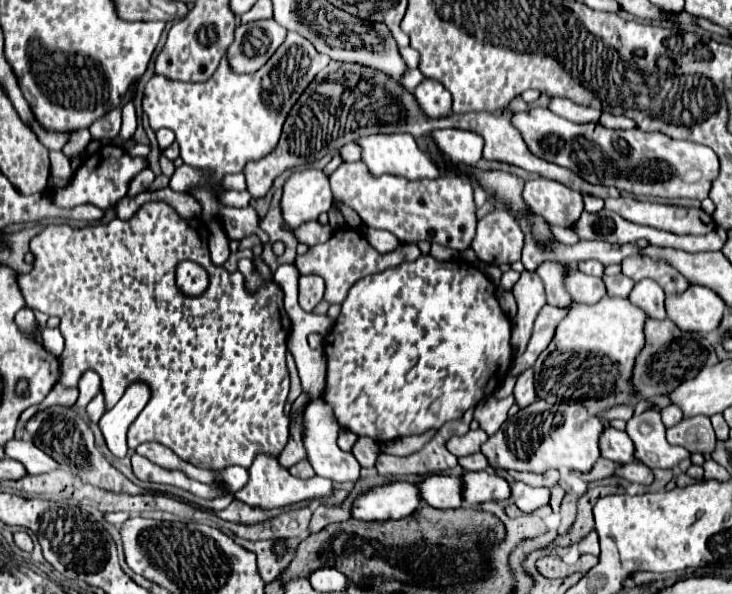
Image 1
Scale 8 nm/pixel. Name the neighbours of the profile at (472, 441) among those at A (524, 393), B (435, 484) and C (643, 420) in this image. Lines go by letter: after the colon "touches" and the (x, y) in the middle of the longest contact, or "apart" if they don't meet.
A: apart
B: apart
C: apart

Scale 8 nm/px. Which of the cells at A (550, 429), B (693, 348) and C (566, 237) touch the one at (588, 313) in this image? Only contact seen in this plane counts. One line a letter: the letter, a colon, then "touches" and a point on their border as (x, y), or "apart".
A: touches (568, 403)
B: touches (635, 360)
C: apart

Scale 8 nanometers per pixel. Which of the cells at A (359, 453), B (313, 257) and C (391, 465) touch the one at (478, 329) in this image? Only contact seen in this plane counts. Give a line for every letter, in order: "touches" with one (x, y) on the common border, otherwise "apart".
A: touches (370, 438)
B: touches (376, 273)
C: touches (455, 419)

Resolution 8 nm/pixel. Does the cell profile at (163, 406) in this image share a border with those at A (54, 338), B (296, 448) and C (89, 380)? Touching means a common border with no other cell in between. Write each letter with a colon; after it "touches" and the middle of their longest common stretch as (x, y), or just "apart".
A: touches (64, 341)
B: touches (287, 442)
C: touches (95, 373)

